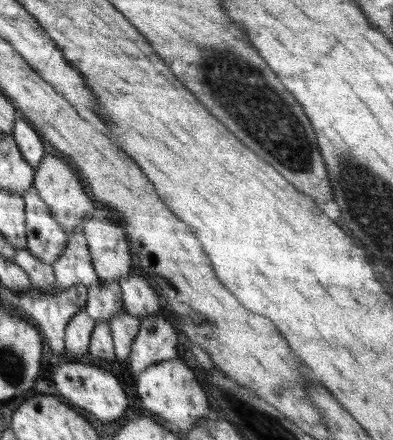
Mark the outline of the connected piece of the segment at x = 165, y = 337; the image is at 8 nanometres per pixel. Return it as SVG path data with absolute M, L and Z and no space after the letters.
M160 313L150 318L142 318L139 325L128 358L134 378L156 362L176 358L178 356L176 346L180 340L176 330Z

